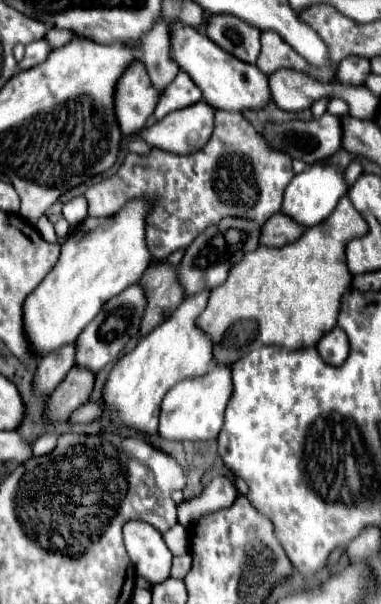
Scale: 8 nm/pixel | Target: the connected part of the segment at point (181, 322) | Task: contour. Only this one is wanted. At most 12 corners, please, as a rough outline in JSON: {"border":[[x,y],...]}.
{"border":[[185,297],[115,363],[101,391],[111,425],[157,433],[165,393],[211,369]]}

